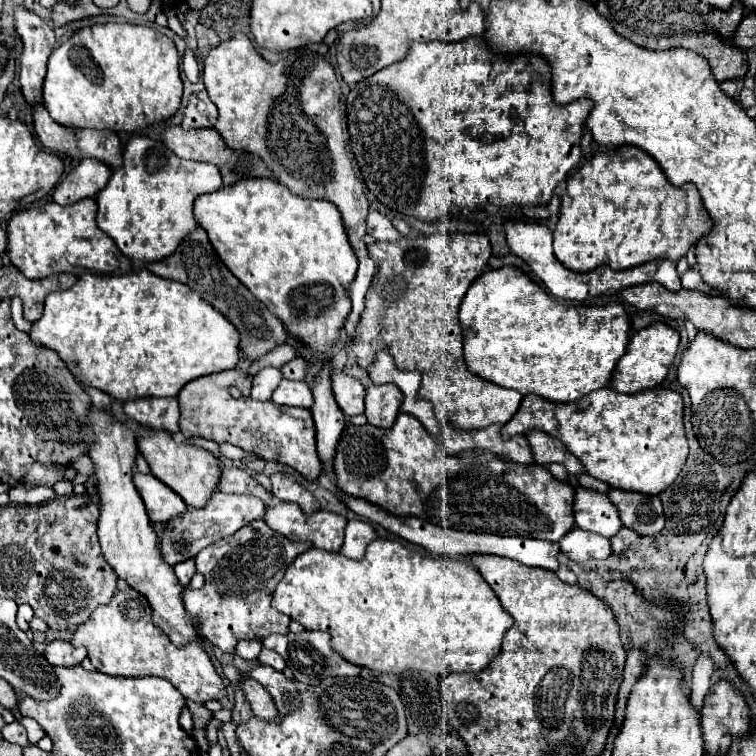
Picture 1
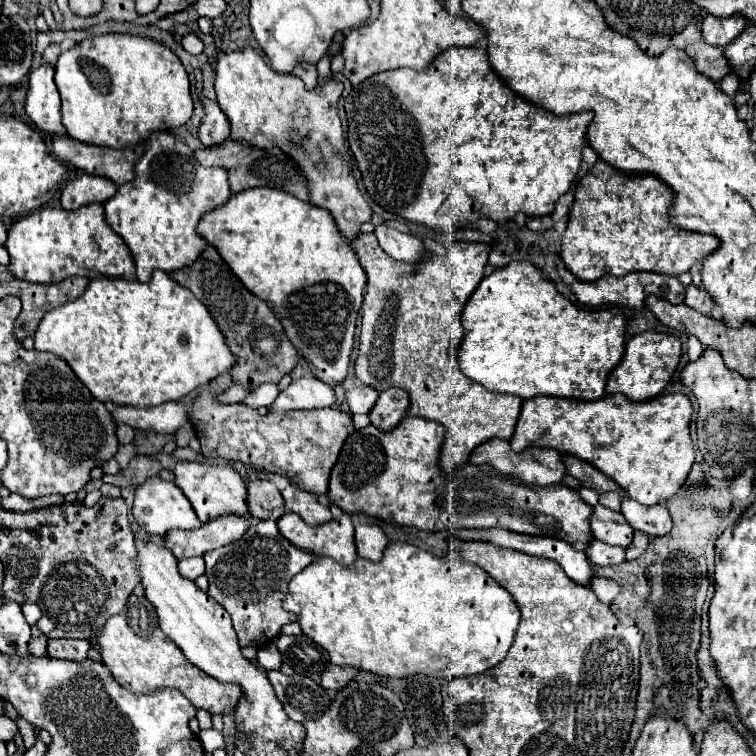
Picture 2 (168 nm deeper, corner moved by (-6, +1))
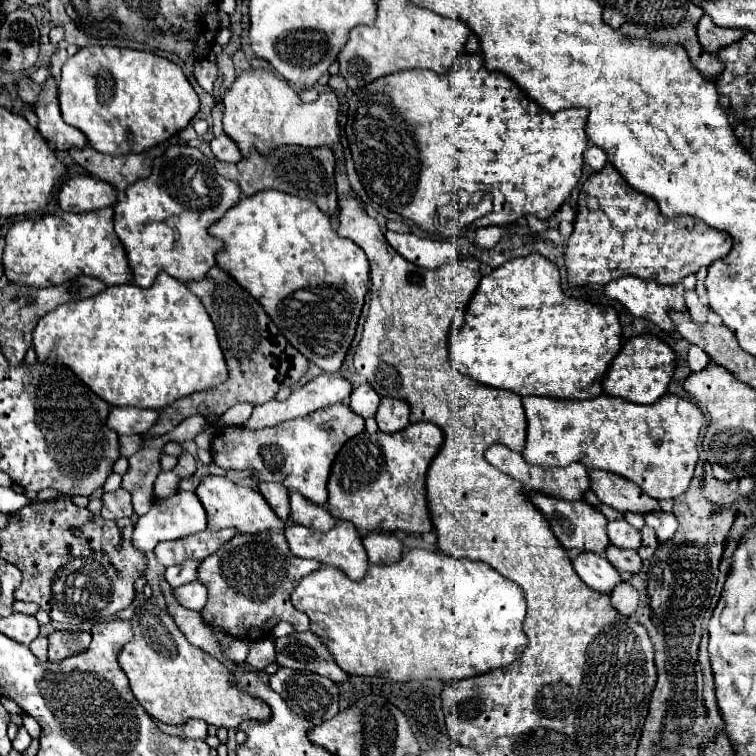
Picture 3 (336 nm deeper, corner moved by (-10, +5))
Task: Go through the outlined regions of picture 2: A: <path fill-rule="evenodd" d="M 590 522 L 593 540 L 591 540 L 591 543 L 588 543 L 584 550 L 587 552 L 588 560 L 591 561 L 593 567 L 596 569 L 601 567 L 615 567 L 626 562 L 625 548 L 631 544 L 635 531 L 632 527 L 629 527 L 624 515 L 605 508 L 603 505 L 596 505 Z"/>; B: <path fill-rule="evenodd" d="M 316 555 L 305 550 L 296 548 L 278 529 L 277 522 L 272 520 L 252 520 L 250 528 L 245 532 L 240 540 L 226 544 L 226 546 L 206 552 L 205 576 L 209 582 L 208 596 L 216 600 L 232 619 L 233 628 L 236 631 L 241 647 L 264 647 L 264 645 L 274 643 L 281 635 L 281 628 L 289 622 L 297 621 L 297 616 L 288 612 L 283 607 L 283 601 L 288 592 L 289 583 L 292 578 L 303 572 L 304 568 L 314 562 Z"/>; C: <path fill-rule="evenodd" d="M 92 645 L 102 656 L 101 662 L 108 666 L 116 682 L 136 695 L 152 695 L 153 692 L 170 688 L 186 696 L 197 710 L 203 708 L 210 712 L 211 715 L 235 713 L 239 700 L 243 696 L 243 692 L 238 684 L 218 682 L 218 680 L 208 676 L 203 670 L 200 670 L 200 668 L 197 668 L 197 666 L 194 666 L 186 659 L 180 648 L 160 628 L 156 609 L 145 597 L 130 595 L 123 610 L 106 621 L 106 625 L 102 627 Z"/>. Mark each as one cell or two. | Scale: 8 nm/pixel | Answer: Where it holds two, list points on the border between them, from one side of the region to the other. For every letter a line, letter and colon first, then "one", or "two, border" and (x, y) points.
A: two, border (593, 539), (595, 538), (612, 546), (624, 548)
B: one
C: one

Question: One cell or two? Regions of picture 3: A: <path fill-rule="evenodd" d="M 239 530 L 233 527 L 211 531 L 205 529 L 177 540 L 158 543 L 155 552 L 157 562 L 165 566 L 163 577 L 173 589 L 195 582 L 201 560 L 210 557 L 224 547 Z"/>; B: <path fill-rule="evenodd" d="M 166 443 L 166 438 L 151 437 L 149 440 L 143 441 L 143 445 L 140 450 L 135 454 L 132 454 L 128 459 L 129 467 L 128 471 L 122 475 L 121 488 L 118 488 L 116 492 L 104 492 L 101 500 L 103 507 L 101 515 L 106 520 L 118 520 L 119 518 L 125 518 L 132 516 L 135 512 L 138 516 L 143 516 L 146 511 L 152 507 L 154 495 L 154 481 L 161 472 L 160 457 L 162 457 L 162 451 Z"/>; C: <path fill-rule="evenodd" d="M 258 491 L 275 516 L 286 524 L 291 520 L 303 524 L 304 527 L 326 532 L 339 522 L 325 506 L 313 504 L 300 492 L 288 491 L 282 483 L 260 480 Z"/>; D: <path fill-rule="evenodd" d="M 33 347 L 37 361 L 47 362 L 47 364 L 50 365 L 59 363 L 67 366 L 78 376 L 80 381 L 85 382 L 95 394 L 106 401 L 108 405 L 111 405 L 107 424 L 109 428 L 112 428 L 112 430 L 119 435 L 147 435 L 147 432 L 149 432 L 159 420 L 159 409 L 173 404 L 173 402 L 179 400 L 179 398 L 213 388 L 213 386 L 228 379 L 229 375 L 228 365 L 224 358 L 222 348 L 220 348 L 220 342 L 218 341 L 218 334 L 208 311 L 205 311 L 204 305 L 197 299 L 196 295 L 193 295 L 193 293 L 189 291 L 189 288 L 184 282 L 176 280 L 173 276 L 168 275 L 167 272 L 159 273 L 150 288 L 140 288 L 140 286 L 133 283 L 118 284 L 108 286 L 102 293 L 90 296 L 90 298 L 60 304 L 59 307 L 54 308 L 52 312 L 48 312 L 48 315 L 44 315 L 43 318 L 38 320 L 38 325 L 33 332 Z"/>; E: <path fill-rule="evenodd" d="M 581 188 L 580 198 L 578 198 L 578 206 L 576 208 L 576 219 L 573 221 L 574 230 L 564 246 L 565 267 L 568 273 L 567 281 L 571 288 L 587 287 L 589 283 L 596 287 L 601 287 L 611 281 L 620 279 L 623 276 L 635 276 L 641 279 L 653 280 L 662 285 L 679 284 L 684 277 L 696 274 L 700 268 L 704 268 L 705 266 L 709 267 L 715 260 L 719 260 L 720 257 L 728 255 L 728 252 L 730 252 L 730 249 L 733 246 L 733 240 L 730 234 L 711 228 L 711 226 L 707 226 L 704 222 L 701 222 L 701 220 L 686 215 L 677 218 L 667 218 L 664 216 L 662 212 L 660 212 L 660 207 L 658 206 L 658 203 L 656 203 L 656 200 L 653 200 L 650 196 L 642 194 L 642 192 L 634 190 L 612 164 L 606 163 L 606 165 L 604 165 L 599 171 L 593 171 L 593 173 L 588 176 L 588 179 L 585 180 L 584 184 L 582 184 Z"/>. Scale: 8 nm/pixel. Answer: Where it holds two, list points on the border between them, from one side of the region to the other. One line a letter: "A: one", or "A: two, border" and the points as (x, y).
A: two, border (200, 561), (197, 558), (188, 558), (180, 563), (173, 563), (166, 567)
B: two, border (122, 487), (130, 494), (134, 511)
C: two, border (289, 491), (289, 505), (290, 519)
D: two, border (111, 406), (131, 405), (158, 409)
E: one

